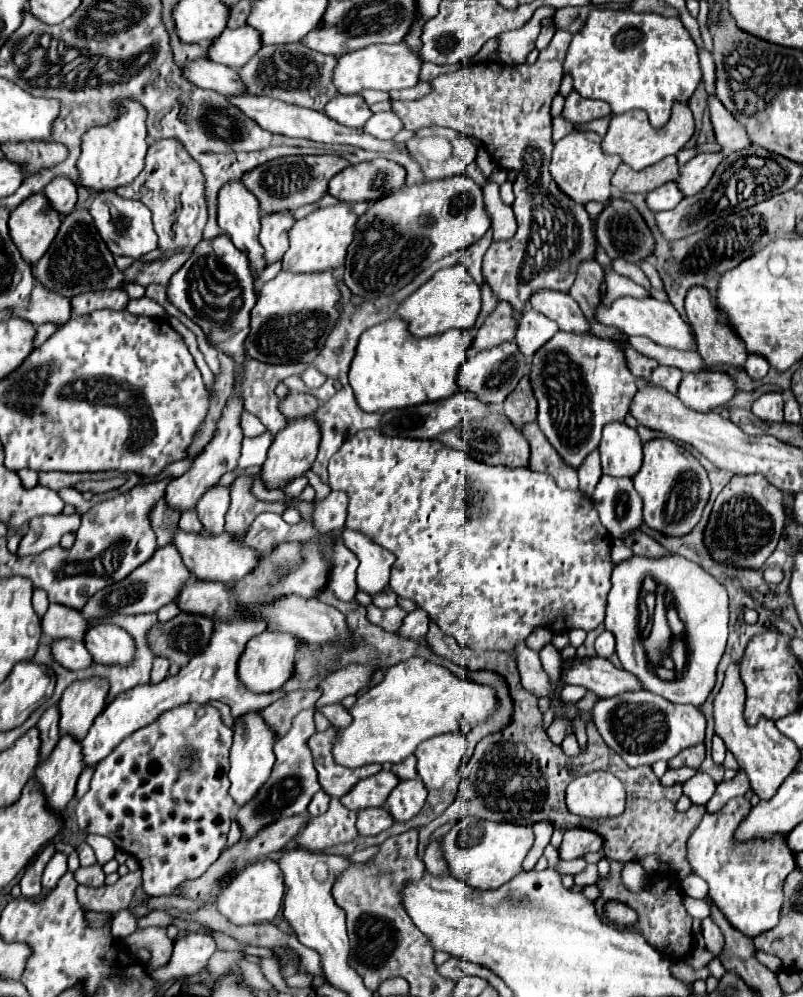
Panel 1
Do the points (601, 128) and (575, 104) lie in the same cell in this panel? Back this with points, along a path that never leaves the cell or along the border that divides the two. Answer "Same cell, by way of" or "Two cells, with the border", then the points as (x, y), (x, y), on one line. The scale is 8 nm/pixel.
Two cells, with the border (575, 125), (586, 124), (595, 119), (600, 119), (611, 115)

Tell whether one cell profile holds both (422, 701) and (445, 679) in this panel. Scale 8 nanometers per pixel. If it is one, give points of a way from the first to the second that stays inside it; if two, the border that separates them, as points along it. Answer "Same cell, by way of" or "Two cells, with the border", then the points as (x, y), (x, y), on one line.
Same cell, by way of (433, 689)

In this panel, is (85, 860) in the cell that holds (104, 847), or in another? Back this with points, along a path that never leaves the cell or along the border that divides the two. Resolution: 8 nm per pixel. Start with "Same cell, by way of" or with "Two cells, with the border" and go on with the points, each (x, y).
Two cells, with the border (84, 840), (92, 847), (92, 850), (94, 850), (97, 858), (97, 863)

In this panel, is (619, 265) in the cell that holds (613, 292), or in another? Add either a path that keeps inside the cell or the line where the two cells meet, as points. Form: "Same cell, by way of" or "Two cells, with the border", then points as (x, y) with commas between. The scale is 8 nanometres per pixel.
Two cells, with the border (613, 270), (622, 276), (626, 276), (626, 278), (630, 278), (630, 280), (633, 280), (636, 284), (643, 286), (649, 291)

